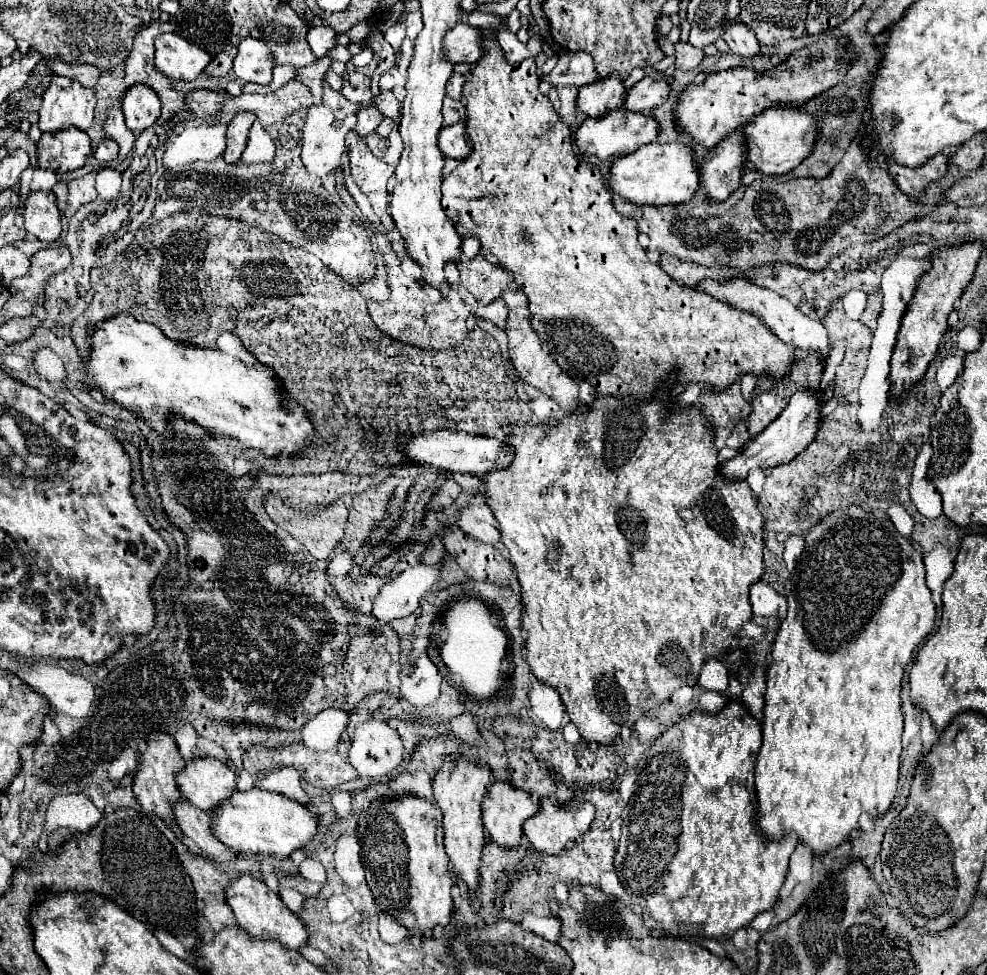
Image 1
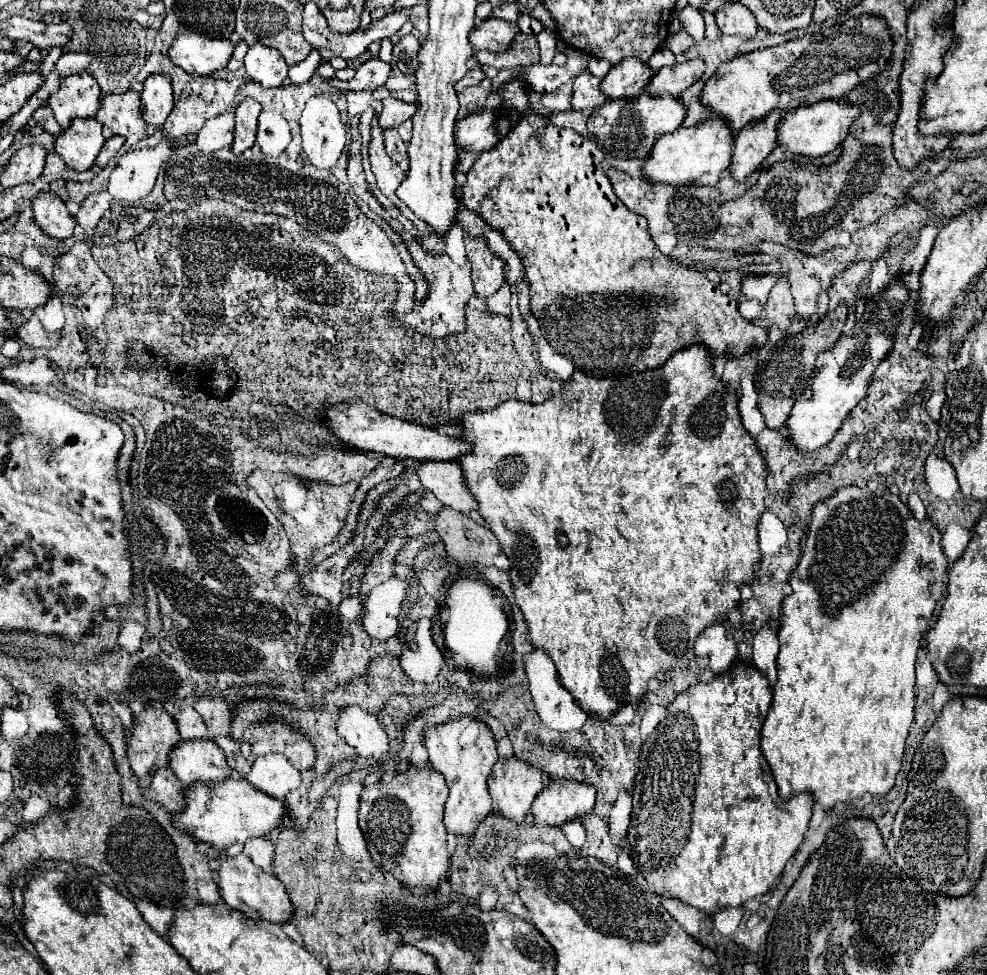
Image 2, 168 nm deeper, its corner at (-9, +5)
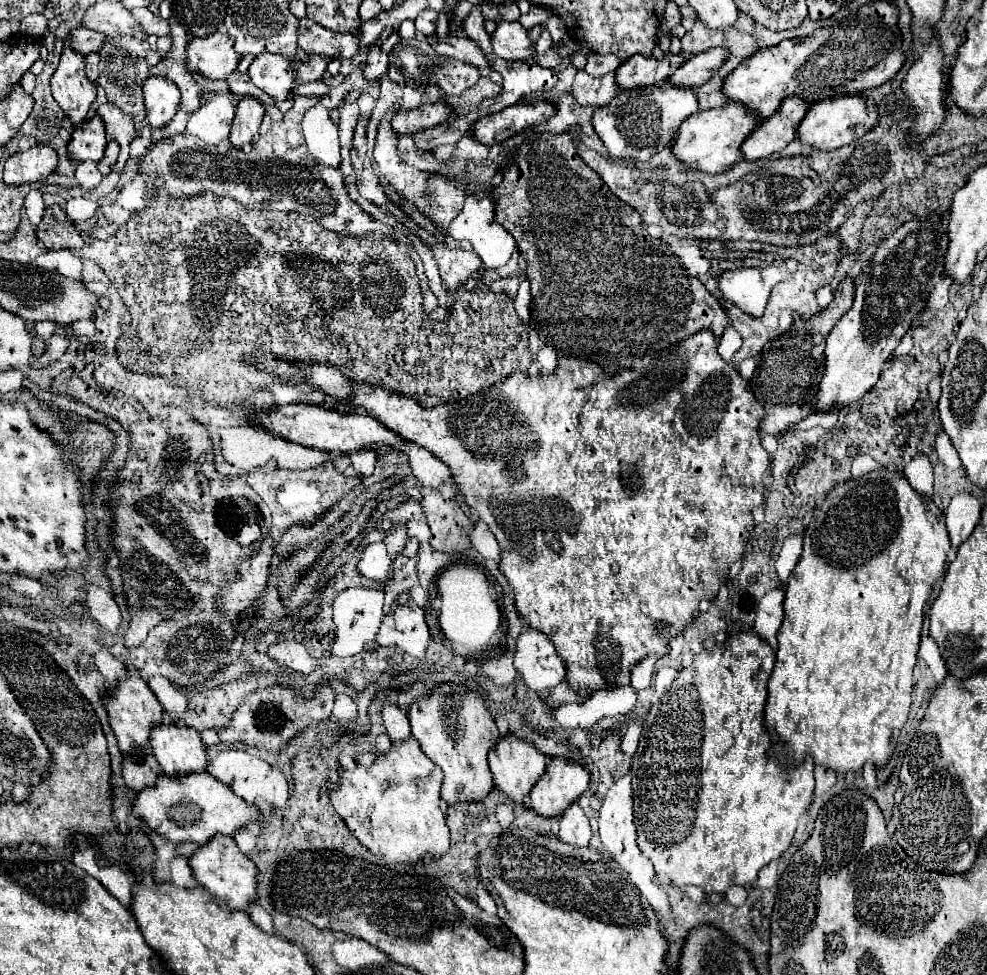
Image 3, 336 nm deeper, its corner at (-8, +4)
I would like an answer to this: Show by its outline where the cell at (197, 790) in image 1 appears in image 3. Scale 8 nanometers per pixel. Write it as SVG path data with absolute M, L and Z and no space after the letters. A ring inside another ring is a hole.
M154 725L150 731L152 753L170 777L180 777L188 773L206 771L206 745L196 729L184 725Z

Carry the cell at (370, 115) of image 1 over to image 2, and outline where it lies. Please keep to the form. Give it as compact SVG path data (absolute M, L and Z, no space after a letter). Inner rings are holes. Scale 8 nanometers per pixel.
M385 98L383 100L383 110L377 116L377 122L383 130L387 128L397 128L403 120L411 118L415 114L417 106L415 104L405 104L397 98Z

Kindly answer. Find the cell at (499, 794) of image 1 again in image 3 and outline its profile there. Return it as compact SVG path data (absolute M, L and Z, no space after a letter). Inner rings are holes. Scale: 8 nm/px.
M508 733L506 737L498 737L496 745L488 753L488 763L494 777L494 787L502 789L516 803L524 801L532 785L538 781L538 777L542 777L546 769L546 757L534 745L530 745L528 741L522 741L520 737L514 737L512 733Z

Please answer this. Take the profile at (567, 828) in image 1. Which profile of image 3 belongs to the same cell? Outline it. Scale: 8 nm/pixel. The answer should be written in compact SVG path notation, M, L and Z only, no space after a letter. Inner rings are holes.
M556 757L548 763L546 773L530 791L530 807L542 817L560 815L588 789L586 769L566 757Z

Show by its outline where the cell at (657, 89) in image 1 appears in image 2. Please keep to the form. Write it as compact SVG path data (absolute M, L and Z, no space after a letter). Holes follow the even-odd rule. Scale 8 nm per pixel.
M691 60L691 62L661 68L659 72L653 74L645 92L649 92L651 96L661 96L661 94L679 96L685 88L689 88L701 78L703 70L705 64L701 60Z

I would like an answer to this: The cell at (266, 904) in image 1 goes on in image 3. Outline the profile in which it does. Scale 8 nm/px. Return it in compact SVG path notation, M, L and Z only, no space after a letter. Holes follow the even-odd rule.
M226 835L212 837L204 847L198 847L190 855L188 863L196 881L202 887L206 887L212 895L226 901L230 909L244 911L256 899L256 867L248 861L244 853L238 851L232 837L226 837Z

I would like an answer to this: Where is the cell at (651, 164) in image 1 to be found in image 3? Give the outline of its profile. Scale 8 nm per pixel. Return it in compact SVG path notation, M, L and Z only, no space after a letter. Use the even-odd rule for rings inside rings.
M730 101L718 109L698 111L682 123L672 151L678 159L682 159L690 167L702 169L710 175L718 175L718 173L726 171L728 167L732 167L734 163L744 159L740 145L754 131L758 121L760 121L760 117L752 109L744 107L742 103L734 103L734 101Z

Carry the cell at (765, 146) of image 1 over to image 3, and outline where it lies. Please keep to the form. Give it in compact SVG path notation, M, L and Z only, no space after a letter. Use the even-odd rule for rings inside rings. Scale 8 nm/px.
M844 95L844 97L834 97L834 99L822 99L814 105L810 105L806 117L802 119L798 127L798 137L802 143L822 149L822 151L832 151L844 145L850 145L870 129L874 129L880 121L880 113L876 105L870 105L864 95Z

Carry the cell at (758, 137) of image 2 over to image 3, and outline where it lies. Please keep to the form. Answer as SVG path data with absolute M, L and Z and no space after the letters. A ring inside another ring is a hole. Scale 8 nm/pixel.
M786 97L780 109L772 117L764 119L758 129L754 129L752 135L744 141L744 159L756 161L782 151L790 141L798 137L798 125L806 115L806 109L808 105L802 101L802 97Z

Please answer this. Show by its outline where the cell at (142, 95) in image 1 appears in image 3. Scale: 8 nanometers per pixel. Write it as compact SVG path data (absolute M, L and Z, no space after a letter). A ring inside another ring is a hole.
M150 75L144 81L144 107L152 127L164 127L180 105L178 87L168 77Z

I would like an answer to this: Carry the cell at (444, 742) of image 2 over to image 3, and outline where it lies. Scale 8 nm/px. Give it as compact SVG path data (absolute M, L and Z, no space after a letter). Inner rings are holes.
M442 683L408 707L408 719L422 751L444 773L442 799L448 805L458 801L482 801L494 787L486 755L498 739L494 717L482 695L462 683Z

